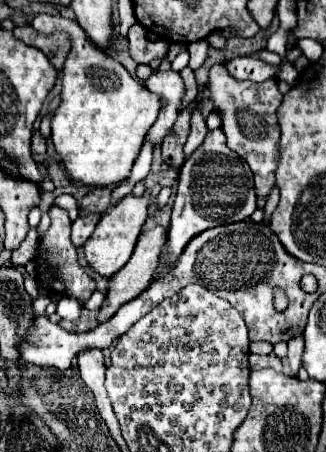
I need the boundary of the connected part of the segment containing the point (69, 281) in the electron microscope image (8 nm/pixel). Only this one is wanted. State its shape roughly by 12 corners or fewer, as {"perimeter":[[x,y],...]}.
{"perimeter":[[54,205],[38,239],[36,279],[84,305],[96,283],[70,241],[68,211]]}

